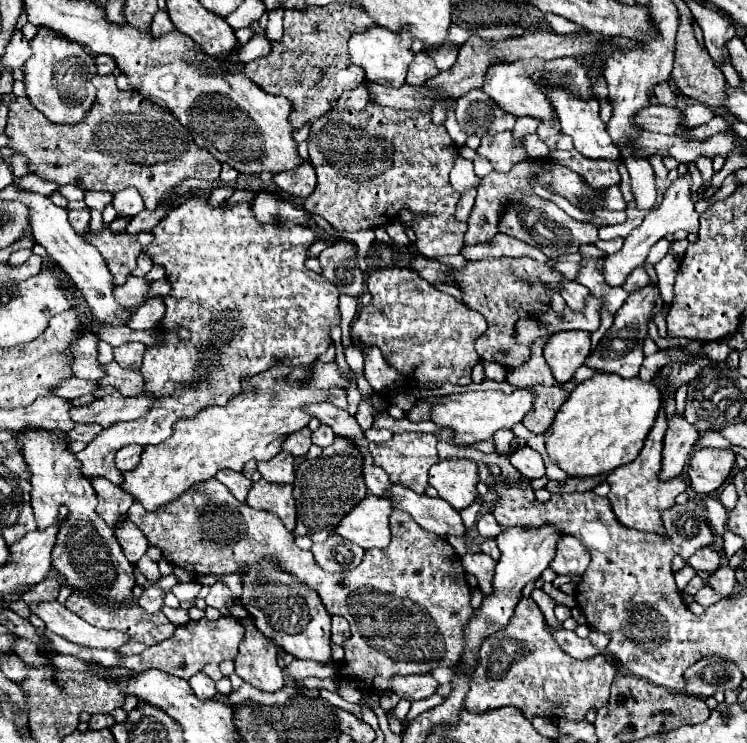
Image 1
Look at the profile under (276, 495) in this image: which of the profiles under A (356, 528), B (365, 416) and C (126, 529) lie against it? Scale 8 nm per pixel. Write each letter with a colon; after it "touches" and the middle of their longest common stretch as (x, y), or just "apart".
A: apart
B: apart
C: apart

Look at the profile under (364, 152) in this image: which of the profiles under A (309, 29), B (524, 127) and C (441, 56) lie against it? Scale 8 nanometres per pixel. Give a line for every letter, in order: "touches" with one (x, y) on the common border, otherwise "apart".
A: touches (321, 115)
B: apart
C: apart

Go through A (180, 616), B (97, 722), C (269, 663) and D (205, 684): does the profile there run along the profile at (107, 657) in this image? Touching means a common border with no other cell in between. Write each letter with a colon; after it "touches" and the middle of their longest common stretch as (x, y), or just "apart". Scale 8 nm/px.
A: touches (184, 626)
B: apart
C: touches (242, 639)
D: touches (193, 675)

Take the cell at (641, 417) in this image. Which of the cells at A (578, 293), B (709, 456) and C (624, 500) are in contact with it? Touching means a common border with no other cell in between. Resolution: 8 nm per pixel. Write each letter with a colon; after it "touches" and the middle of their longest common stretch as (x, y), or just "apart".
A: apart
B: apart
C: touches (643, 443)

